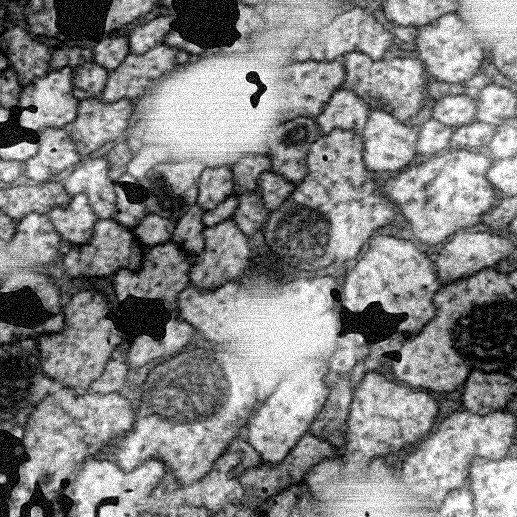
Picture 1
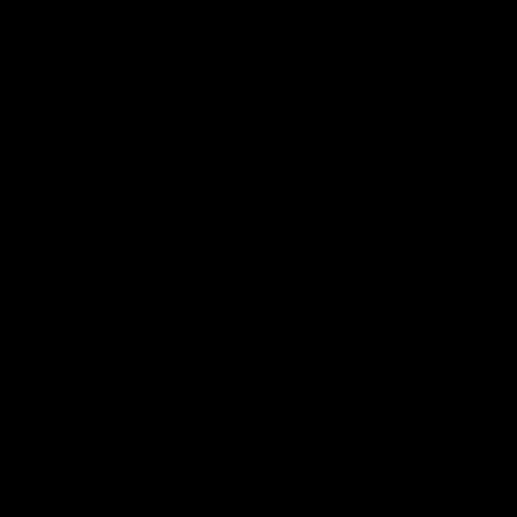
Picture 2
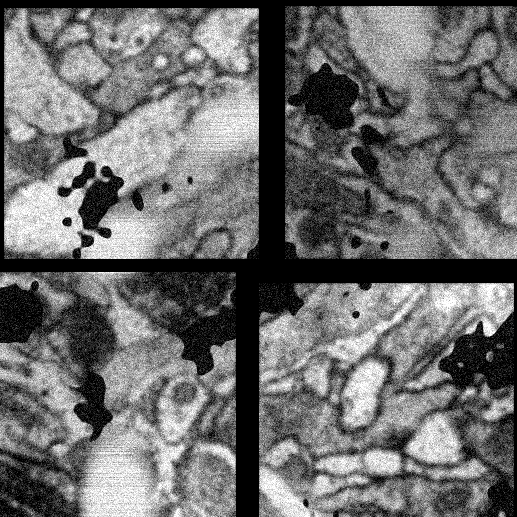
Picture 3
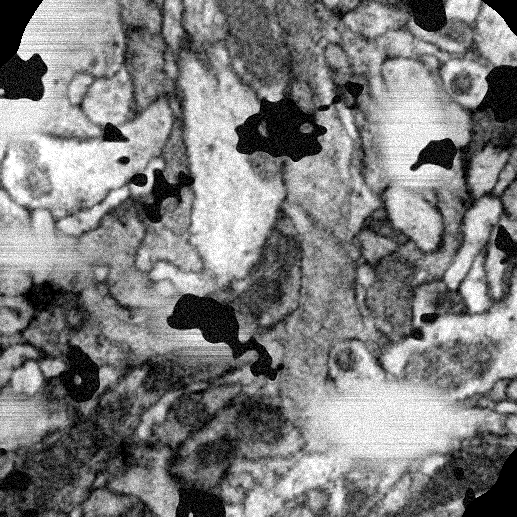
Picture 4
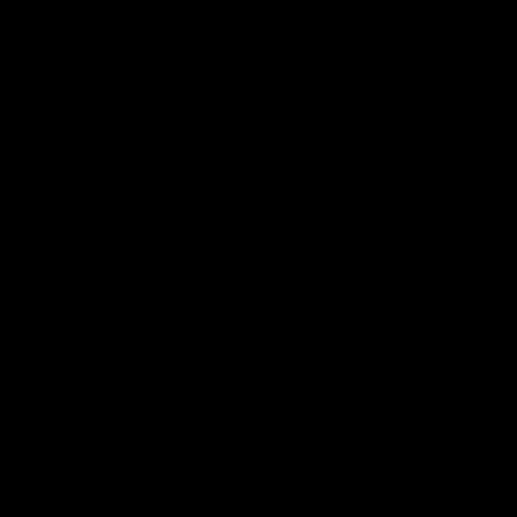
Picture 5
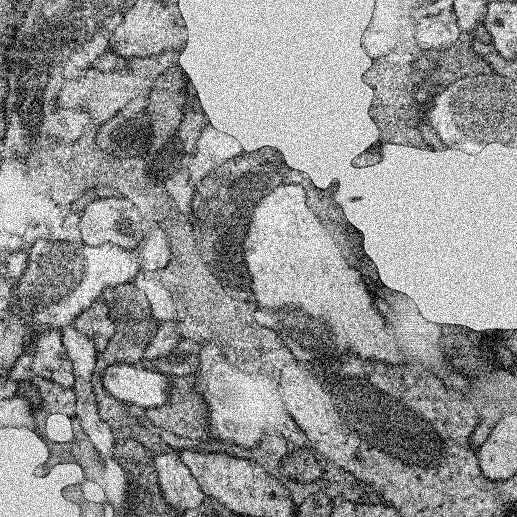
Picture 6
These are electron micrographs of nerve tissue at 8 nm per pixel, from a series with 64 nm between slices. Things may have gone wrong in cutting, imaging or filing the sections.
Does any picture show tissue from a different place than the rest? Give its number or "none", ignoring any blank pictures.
1

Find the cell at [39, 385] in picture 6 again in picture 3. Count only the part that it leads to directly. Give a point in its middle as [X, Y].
[411, 495]

